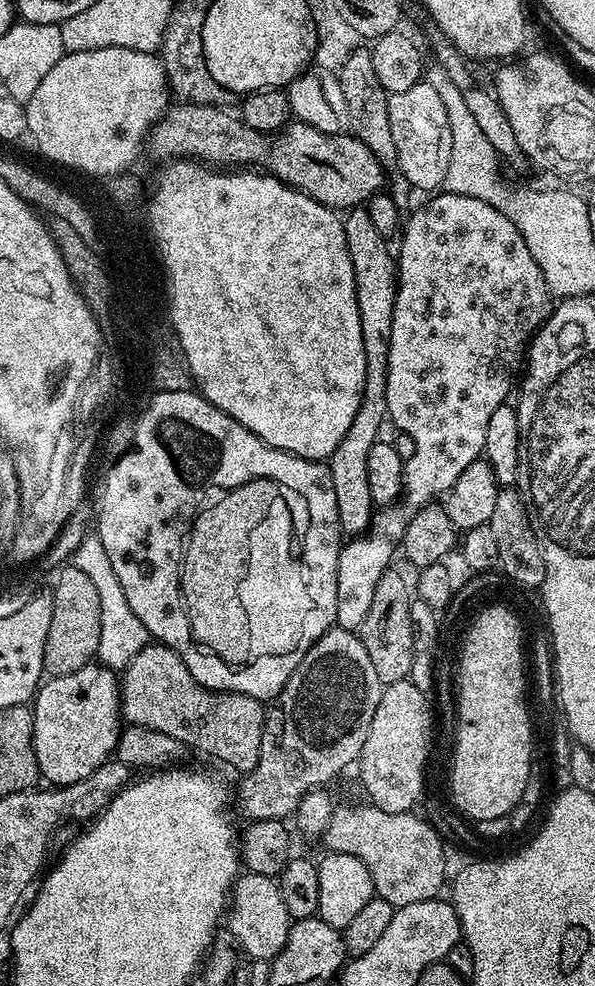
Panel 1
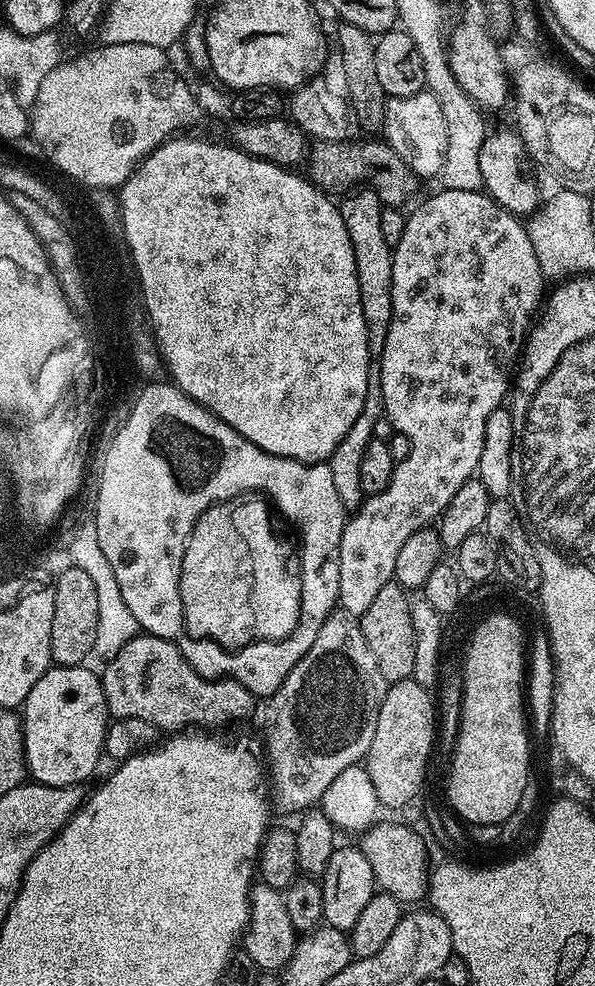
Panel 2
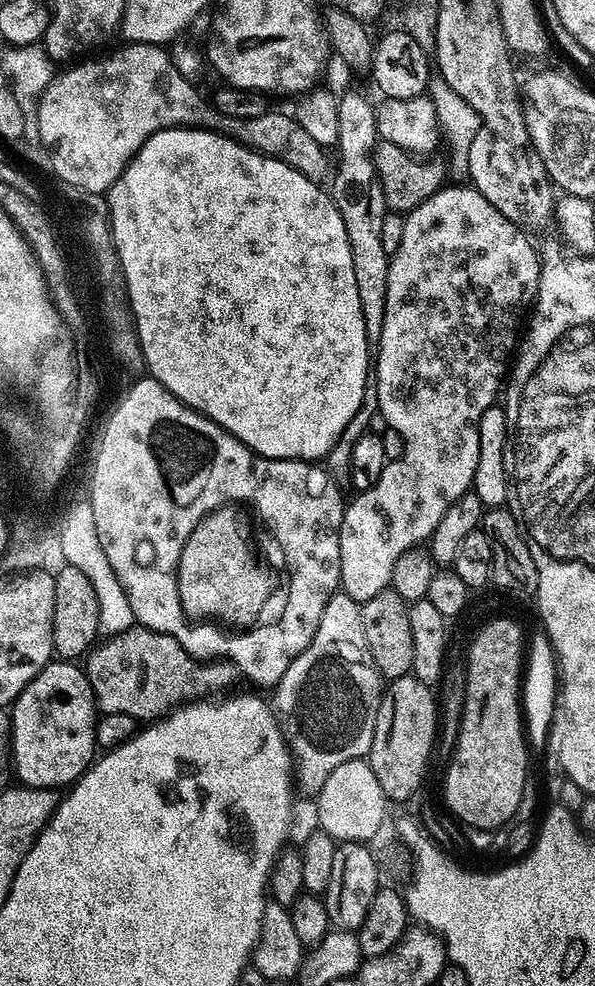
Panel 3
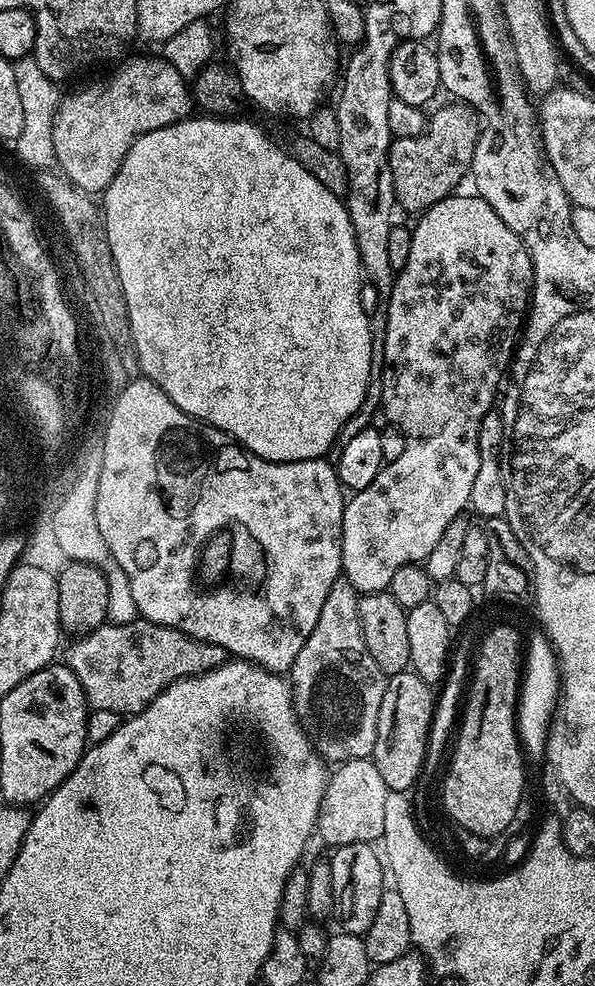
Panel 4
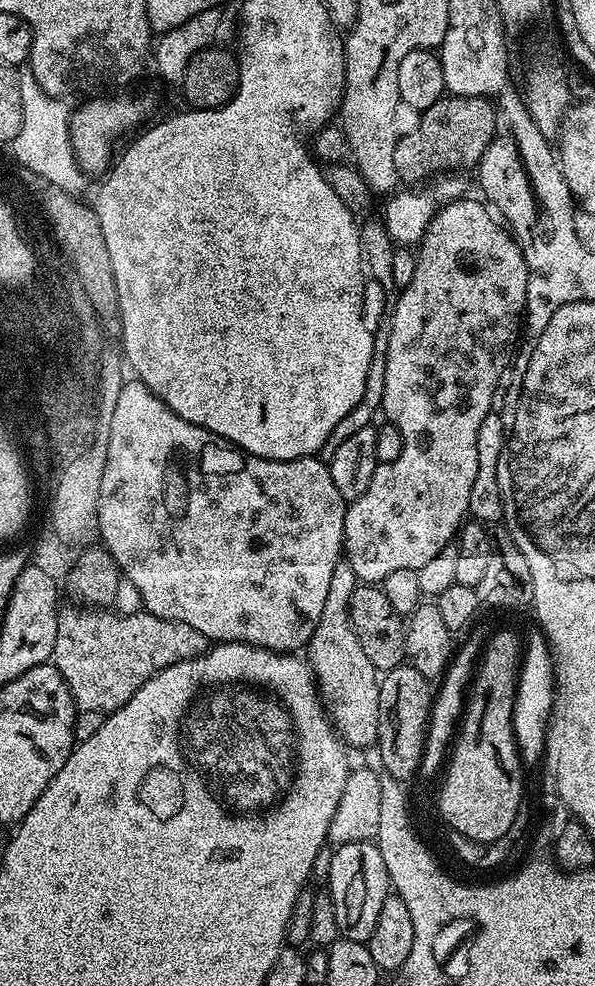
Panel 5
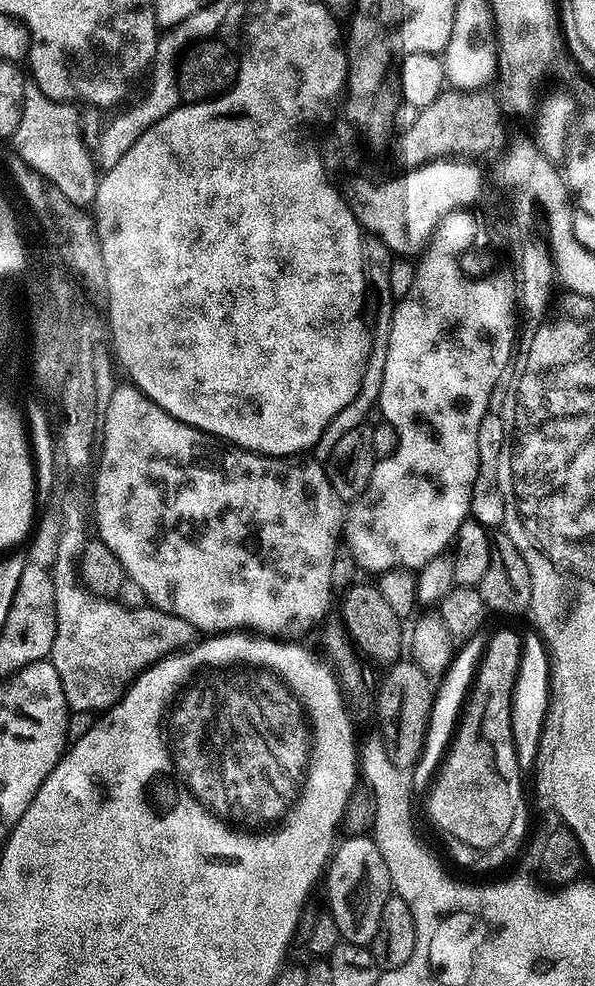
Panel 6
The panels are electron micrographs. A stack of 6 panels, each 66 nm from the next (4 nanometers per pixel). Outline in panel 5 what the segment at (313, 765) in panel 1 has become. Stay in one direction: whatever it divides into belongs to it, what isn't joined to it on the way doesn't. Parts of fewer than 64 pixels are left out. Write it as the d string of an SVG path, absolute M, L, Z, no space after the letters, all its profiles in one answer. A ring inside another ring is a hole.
M341 558L334 566L334 575L326 589L326 606L322 606L322 618L318 618L318 626L306 645L306 663L316 677L319 691L325 697L336 696L336 712L340 715L338 735L341 741L349 749L367 750L375 745L378 734L380 680L370 658L366 658L358 642L358 634L350 622L350 598L354 598L357 587L354 566L350 566L346 558Z

